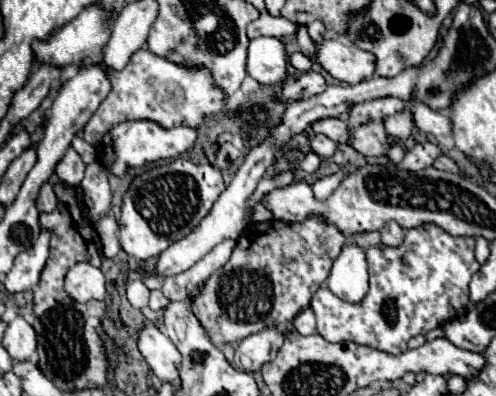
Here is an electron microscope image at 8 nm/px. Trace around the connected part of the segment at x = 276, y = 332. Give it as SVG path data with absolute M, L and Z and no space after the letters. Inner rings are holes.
M267 326L263 332L243 338L235 350L235 366L243 372L255 372L263 364L275 360L283 346L283 336L285 334L277 326Z

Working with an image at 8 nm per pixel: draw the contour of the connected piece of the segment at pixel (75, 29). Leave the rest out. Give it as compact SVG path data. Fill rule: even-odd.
M99 6L85 8L77 18L73 18L69 24L65 24L61 30L57 30L47 42L33 42L35 60L37 62L51 62L57 66L69 66L73 62L79 62L83 66L95 64L103 58L103 48L109 40L109 12L101 10Z

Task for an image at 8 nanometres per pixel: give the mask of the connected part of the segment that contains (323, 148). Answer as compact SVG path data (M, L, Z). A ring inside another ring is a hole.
M323 134L313 136L313 138L309 140L309 146L311 146L311 150L313 150L315 154L319 154L319 156L331 156L331 154L337 150L337 144L335 144L333 140L329 140L327 136L323 136Z

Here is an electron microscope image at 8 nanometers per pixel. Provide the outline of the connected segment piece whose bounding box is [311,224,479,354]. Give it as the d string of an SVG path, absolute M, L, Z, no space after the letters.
M435 224L409 228L399 248L377 244L367 248L371 290L361 304L347 304L327 286L321 286L311 300L317 316L317 332L329 342L351 340L387 354L401 354L417 334L453 320L469 304L469 282L479 270L473 236L447 236Z

